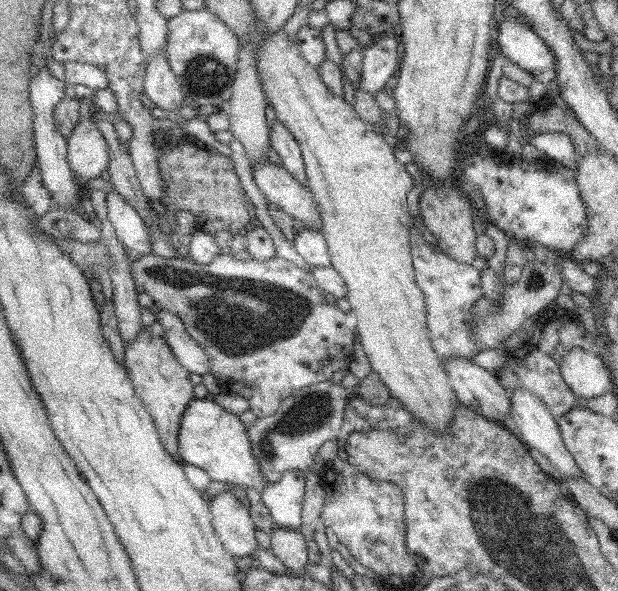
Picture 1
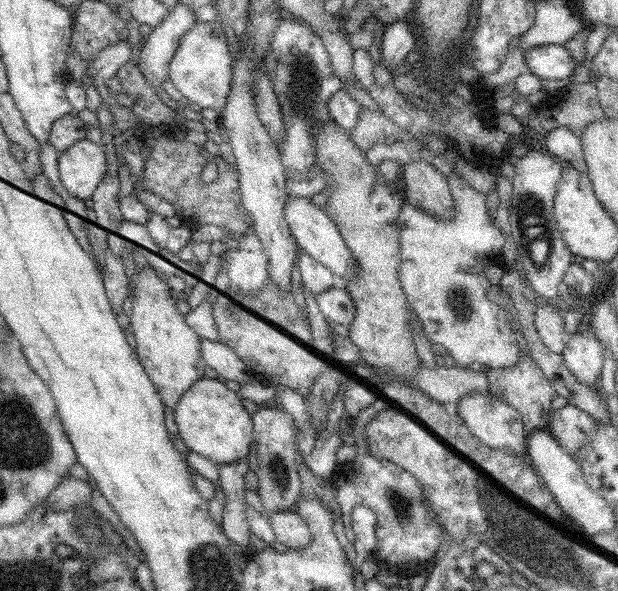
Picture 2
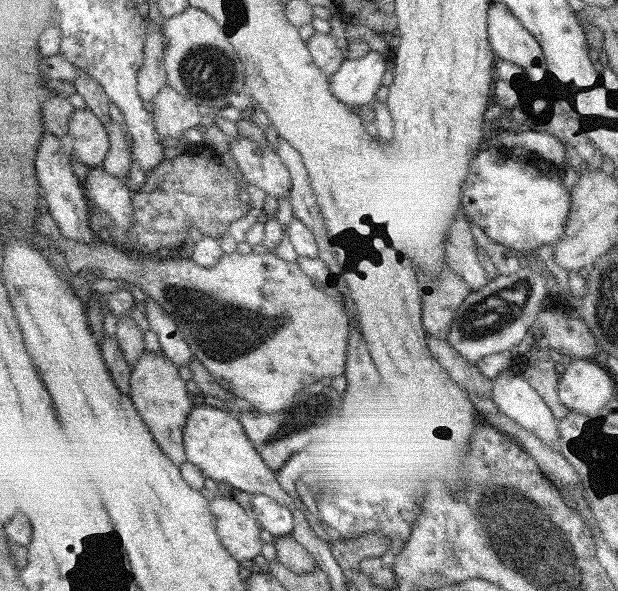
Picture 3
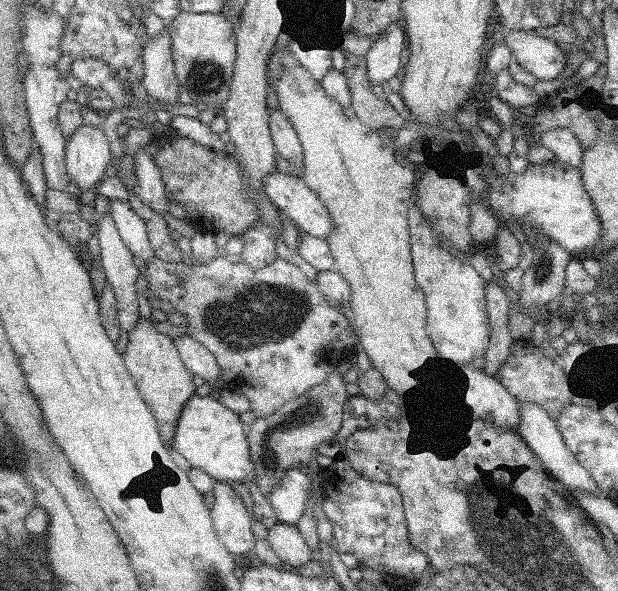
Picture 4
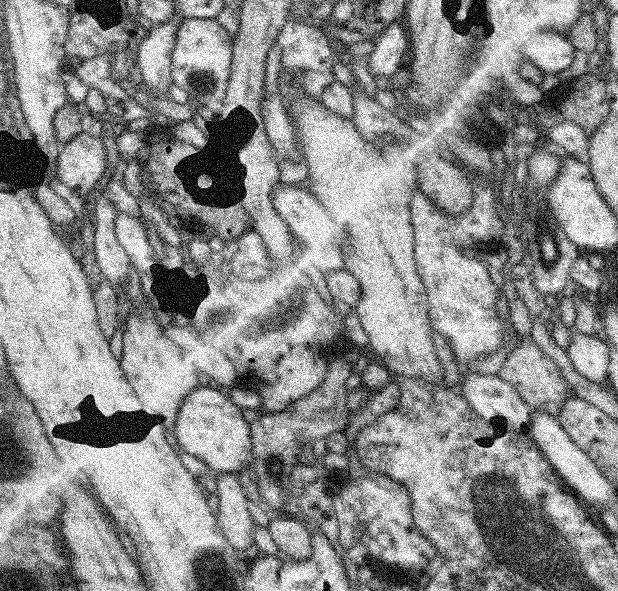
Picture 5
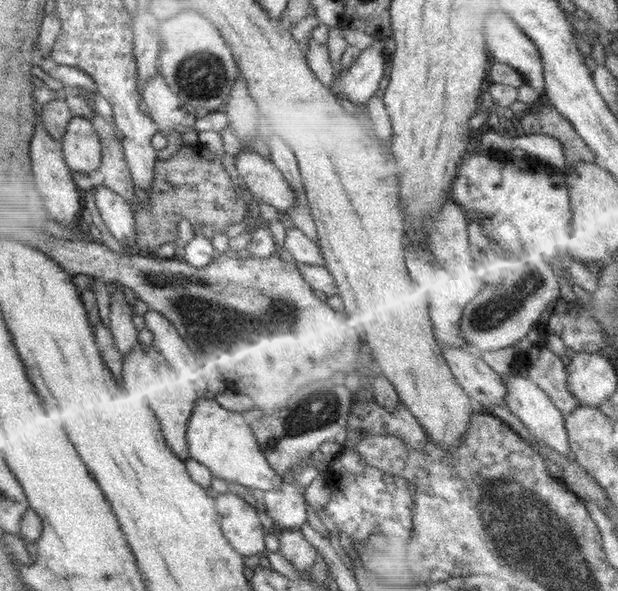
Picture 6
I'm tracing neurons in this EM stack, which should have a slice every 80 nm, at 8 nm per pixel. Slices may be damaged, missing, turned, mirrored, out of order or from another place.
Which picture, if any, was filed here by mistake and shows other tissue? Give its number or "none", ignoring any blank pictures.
none

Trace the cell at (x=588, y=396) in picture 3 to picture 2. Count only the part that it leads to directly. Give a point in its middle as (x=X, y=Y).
(x=584, y=356)

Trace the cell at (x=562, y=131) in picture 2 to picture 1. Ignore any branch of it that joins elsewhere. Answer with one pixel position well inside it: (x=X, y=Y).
(x=558, y=147)

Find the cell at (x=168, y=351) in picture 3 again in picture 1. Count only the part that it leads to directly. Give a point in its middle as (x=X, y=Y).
(x=192, y=357)

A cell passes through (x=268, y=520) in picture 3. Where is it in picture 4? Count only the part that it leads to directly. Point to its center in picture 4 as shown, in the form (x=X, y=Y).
(x=288, y=500)

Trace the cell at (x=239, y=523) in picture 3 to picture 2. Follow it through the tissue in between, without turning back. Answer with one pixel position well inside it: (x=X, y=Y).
(x=231, y=476)

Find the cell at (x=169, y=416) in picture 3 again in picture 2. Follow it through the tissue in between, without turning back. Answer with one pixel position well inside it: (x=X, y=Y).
(x=167, y=347)

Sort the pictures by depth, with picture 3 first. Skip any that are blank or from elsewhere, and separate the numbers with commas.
3, 6, 1, 4, 5, 2

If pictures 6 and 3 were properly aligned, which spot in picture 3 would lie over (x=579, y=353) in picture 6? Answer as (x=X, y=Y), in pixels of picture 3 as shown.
(x=573, y=355)

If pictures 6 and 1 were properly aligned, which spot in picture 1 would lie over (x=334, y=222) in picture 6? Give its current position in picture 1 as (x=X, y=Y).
(x=340, y=220)

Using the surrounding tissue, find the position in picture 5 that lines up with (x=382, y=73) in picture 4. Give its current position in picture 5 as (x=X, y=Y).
(x=378, y=77)

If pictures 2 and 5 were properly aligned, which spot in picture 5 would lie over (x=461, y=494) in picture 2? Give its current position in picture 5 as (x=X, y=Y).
(x=457, y=504)

